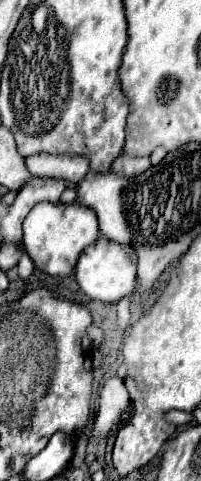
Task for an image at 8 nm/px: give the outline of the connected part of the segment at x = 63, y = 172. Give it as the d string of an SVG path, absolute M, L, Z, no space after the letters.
M40 152L26 158L26 168L30 170L32 176L52 176L52 178L62 178L72 184L78 184L90 170L90 164L86 156Z

